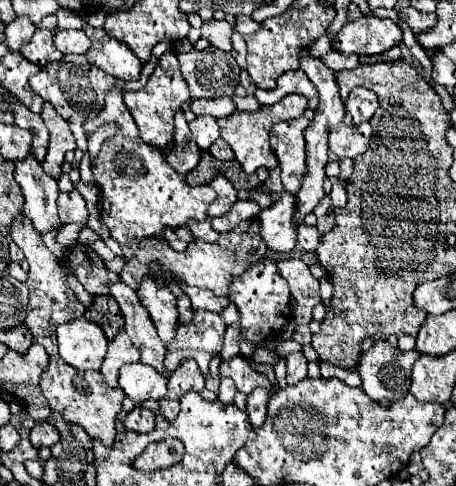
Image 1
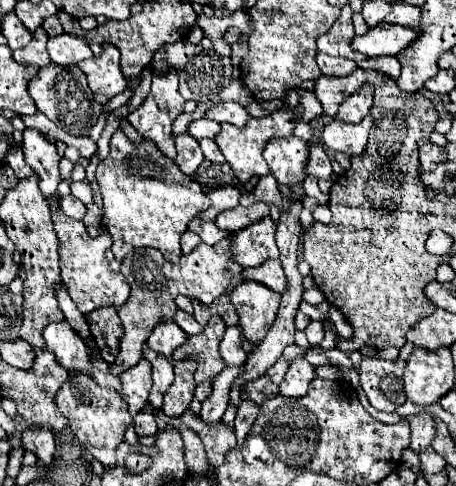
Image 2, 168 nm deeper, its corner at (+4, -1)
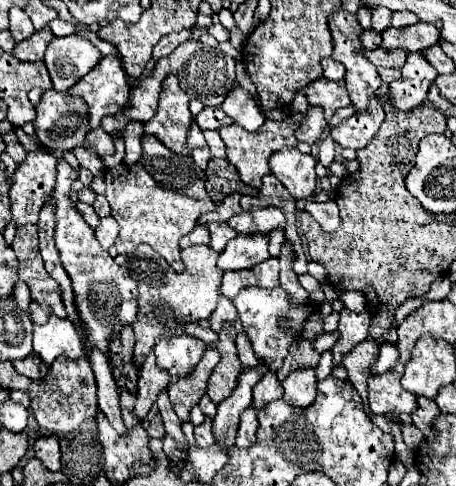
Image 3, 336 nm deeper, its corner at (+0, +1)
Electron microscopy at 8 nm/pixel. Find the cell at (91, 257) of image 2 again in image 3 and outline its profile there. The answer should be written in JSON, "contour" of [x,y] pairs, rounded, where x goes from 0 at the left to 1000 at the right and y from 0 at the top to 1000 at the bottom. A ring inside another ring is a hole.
{"contour":[[[127,329],[123,337],[123,387],[118,387],[118,444],[123,444],[123,510],[132,519],[132,539],[145,551],[158,593],[167,634],[180,654],[180,671],[189,683],[189,720],[211,712],[237,728],[241,695],[263,683],[276,667],[298,658],[298,576],[289,576],[276,547],[259,547],[241,523],[219,506],[206,486],[206,473],[189,461],[189,453],[167,436],[162,416],[154,412],[154,383],[171,366],[171,358],[154,346],[145,329]]]}

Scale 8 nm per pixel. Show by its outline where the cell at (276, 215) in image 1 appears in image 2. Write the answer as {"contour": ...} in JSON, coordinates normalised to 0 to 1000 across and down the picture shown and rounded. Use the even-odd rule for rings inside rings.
{"contour":[[[579,449],[553,465],[539,465],[509,494],[509,531],[531,547],[570,547],[583,535],[610,531],[610,506],[601,498],[605,461],[596,449]]]}

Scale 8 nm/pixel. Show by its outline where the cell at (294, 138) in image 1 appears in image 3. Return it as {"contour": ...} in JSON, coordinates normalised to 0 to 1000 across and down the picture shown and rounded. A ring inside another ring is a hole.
{"contour":[[[618,305],[592,321],[596,358],[632,387],[649,412],[667,412],[693,395],[697,379],[689,342],[689,321],[662,317],[649,305]]]}

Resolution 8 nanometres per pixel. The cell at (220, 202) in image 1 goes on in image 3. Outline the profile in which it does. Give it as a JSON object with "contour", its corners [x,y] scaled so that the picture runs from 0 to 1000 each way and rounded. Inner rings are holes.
{"contour":[[[509,395],[500,399],[482,420],[478,428],[465,436],[465,440],[447,440],[439,449],[439,461],[452,461],[452,457],[496,457],[504,453],[513,440],[522,440],[531,428],[526,428],[526,399],[522,395]]]}

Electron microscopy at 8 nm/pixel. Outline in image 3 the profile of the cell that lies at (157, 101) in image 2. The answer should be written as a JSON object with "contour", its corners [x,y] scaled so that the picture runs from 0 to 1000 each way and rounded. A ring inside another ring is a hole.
{"contour":[[[368,156],[355,173],[351,214],[338,235],[316,255],[320,276],[338,276],[360,300],[368,300],[386,317],[412,317],[408,305],[408,272],[421,251],[421,235],[412,226],[412,198],[395,181],[386,156]]]}

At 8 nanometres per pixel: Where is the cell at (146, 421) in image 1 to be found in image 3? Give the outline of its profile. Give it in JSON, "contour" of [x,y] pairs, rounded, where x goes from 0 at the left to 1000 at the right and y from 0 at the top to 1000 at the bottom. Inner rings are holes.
{"contour":[[[333,835],[325,856],[311,864],[311,877],[316,885],[325,889],[329,901],[360,901],[360,872],[351,864],[351,852],[346,852],[346,840]]]}

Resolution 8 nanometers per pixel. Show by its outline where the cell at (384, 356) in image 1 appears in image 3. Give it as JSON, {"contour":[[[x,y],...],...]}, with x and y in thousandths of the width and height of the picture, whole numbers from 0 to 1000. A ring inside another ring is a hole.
{"contour":[[[886,749],[851,761],[846,770],[820,770],[807,782],[807,827],[820,852],[904,852],[917,840],[912,815],[877,794],[877,770]]]}

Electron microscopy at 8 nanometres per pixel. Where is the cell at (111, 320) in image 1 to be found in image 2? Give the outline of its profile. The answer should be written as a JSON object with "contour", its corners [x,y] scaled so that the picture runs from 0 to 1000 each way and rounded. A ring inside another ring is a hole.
{"contour":[[[246,630],[219,634],[202,646],[193,646],[193,667],[197,667],[197,683],[211,700],[211,712],[219,716],[219,733],[237,749],[246,749],[254,741],[254,728],[263,720],[263,695],[272,687],[259,642]]]}

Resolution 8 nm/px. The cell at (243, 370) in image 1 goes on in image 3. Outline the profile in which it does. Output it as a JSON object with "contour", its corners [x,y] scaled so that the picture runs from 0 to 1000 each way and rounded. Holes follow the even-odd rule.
{"contour":[[[596,765],[596,770],[588,770],[583,778],[575,778],[575,782],[561,790],[553,835],[557,835],[561,844],[570,844],[570,840],[579,840],[588,827],[618,819],[618,811],[623,811],[623,807],[618,807],[618,790],[614,790],[614,782],[605,778],[605,770]]]}

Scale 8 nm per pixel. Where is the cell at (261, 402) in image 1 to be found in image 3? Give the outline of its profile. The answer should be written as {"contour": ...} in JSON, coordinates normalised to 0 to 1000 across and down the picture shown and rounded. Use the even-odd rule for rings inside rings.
{"contour":[[[548,835],[526,856],[526,881],[518,893],[518,914],[526,922],[548,922],[561,905],[561,885],[566,885],[566,860],[561,860],[561,844]]]}

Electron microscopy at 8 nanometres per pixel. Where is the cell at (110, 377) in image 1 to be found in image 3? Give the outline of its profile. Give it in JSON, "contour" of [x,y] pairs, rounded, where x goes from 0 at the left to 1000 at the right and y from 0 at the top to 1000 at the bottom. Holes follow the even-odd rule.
{"contour":[[[307,502],[289,527],[281,527],[281,556],[289,572],[303,580],[303,650],[289,667],[298,687],[298,712],[294,712],[294,745],[311,749],[325,724],[338,716],[338,704],[346,695],[373,695],[395,683],[404,683],[408,663],[430,663],[439,654],[456,654],[478,626],[482,609],[482,584],[491,560],[478,551],[478,519],[465,506],[421,506],[408,510],[404,523],[439,523],[430,527],[404,527],[408,556],[399,564],[382,560],[377,547],[325,502]],[[443,523],[456,523],[456,531],[443,531]],[[434,535],[434,539],[430,539]],[[452,535],[452,539],[447,539]]]}

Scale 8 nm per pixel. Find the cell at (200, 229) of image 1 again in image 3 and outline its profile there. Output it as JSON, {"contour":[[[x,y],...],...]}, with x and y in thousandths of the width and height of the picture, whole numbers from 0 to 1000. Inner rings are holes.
{"contour":[[[461,457],[461,461],[456,461],[456,473],[461,473],[461,481],[465,481],[461,506],[465,506],[469,514],[478,514],[478,519],[487,519],[491,506],[500,502],[500,494],[518,486],[518,477],[513,477],[500,461],[491,461],[491,457],[487,457],[487,461]]]}

